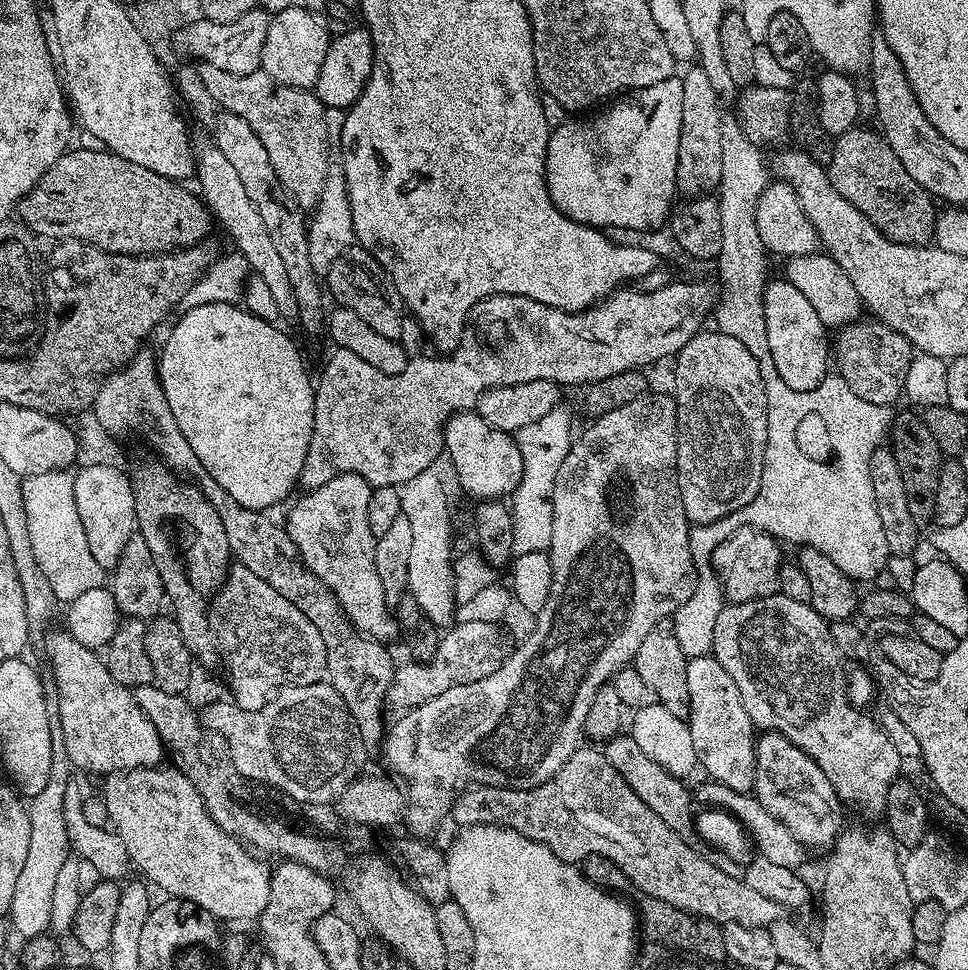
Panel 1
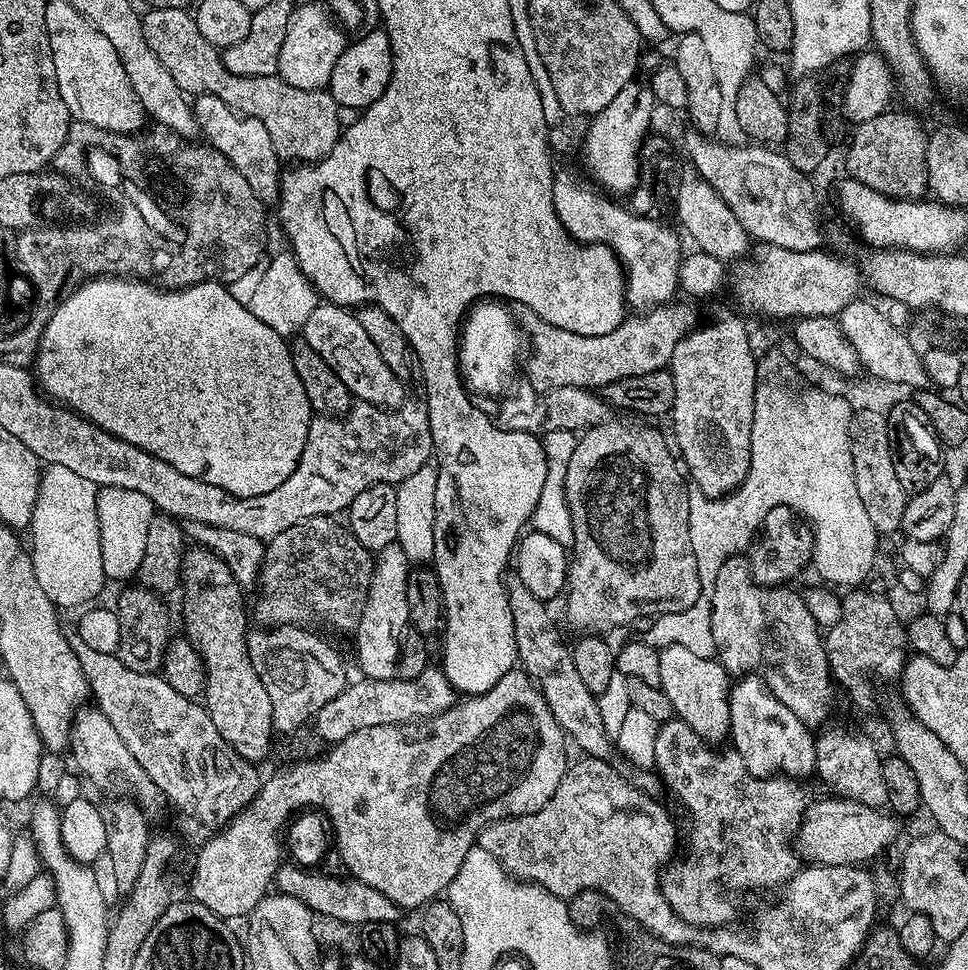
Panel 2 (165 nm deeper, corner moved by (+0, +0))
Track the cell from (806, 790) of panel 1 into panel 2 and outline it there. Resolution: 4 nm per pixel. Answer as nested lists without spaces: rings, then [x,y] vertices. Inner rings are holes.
[[[749,674],[737,679],[731,685],[728,697],[732,727],[730,744],[750,774],[805,778],[815,773],[816,736],[813,729],[802,723],[790,706],[782,706],[759,676]]]

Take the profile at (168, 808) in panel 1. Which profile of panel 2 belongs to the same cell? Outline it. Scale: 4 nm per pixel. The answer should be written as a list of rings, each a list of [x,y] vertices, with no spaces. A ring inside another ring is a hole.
[[[95,706],[77,707],[70,729],[70,753],[76,768],[96,788],[108,792],[104,794],[123,794],[136,801],[145,813],[153,814],[160,807],[165,807],[166,801],[160,787],[151,780],[138,766],[138,758],[126,750],[126,742],[118,738],[118,730],[110,726],[110,718],[102,714]],[[89,707],[89,708],[88,708]],[[113,791],[113,792],[112,792]]]

